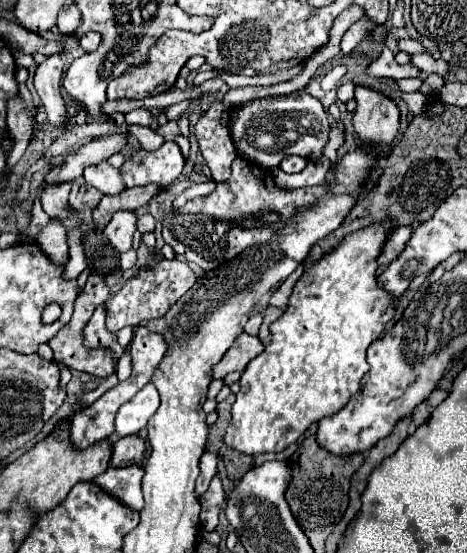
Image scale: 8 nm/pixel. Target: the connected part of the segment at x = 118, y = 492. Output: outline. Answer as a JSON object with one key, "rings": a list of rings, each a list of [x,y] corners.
{"rings":[[[129,465],[129,467],[109,467],[103,475],[95,477],[93,483],[107,491],[111,497],[121,501],[123,505],[141,511],[143,509],[143,495],[141,495],[141,477],[143,467]]]}

